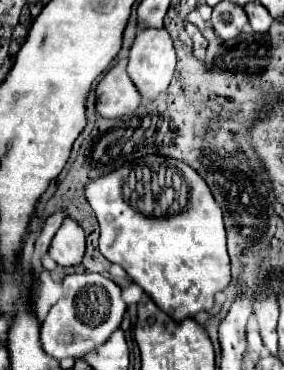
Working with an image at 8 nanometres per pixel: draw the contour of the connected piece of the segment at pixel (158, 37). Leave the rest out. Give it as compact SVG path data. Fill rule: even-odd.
M142 29L136 35L136 41L130 49L130 59L128 59L128 75L134 81L138 93L142 93L142 99L156 99L160 93L164 93L174 77L174 67L176 67L176 51L168 31Z

